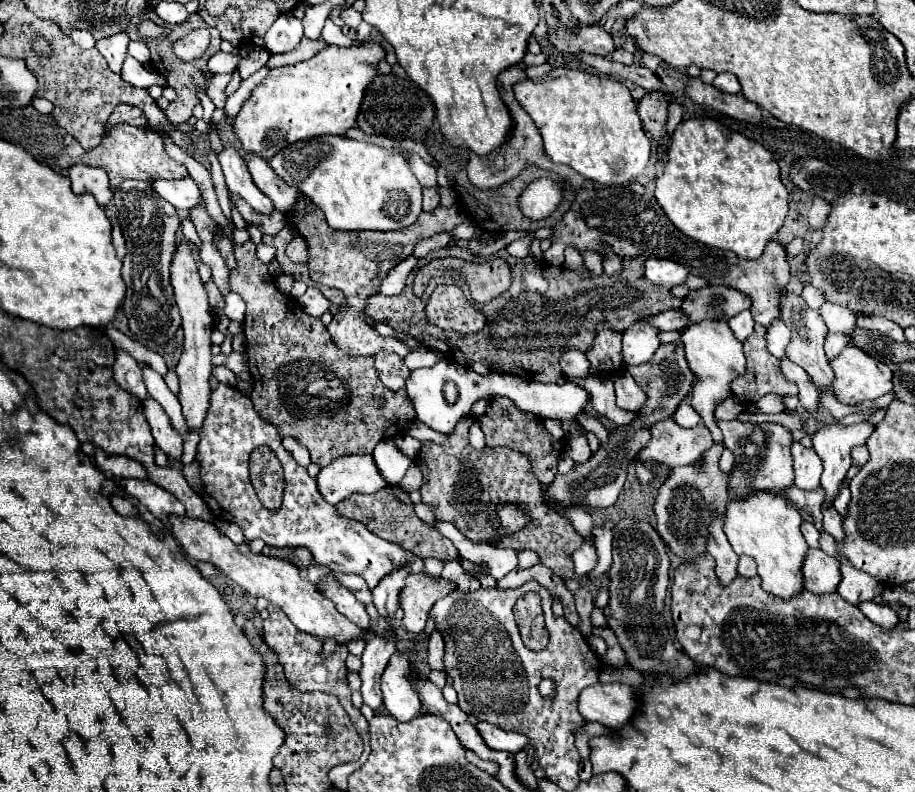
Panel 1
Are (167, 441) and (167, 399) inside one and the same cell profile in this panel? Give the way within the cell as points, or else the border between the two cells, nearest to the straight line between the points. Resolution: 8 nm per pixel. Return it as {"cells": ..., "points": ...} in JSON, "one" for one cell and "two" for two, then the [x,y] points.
{"cells":"two","points":[[147,396],[160,403],[168,417],[170,417],[172,427],[185,438]]}

